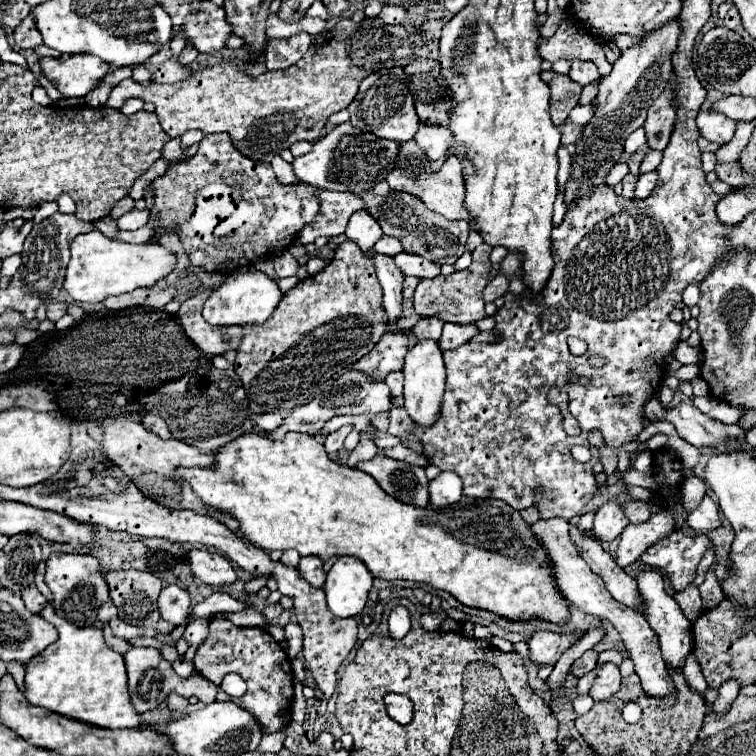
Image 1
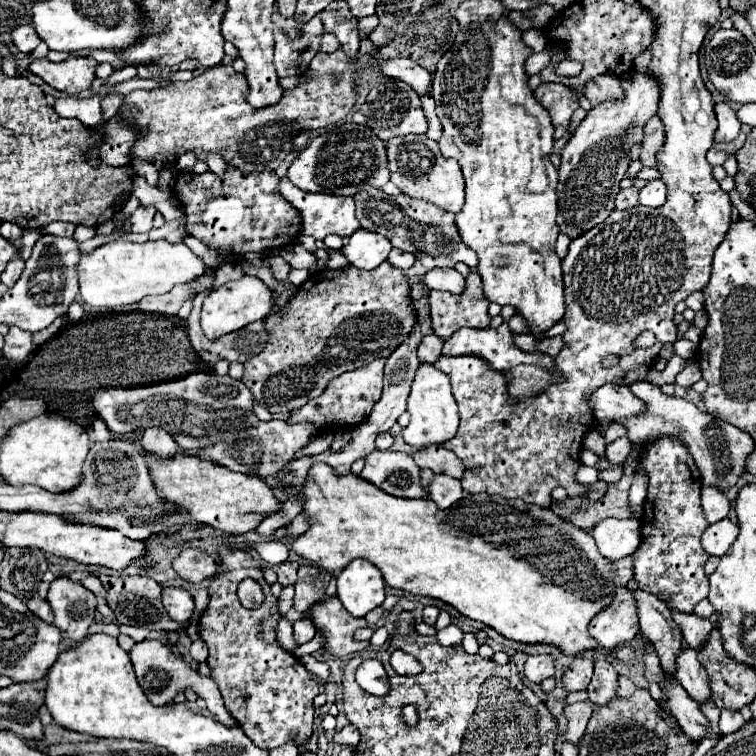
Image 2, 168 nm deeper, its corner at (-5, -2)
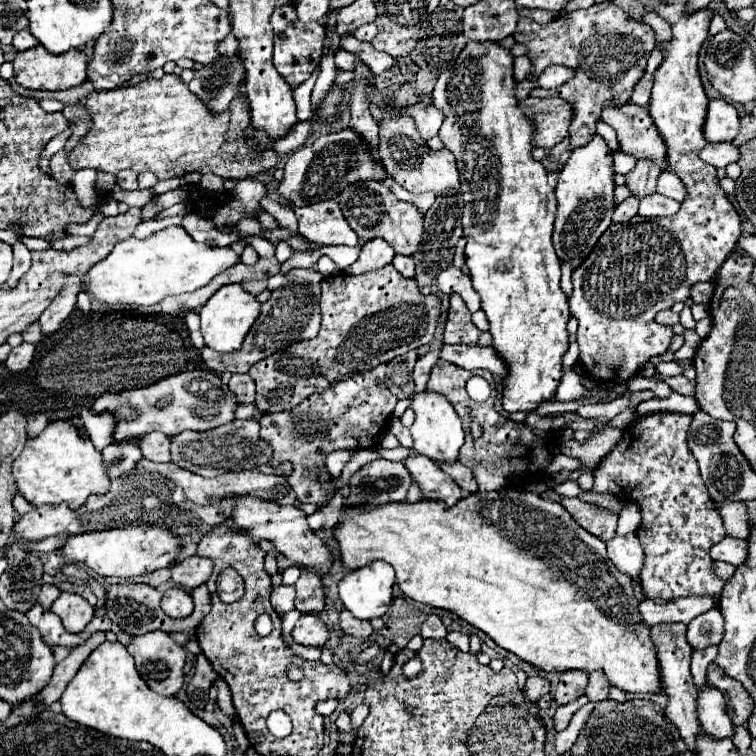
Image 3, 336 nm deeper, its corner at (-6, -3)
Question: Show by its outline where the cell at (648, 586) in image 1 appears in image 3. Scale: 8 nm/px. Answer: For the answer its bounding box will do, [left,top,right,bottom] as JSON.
[698,684,734,740]

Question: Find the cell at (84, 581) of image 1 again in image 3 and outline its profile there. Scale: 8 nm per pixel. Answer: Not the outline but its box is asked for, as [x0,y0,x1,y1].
[50,592,94,634]

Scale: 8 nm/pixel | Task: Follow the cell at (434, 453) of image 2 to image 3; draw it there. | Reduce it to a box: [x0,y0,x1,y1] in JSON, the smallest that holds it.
[442,462,478,494]

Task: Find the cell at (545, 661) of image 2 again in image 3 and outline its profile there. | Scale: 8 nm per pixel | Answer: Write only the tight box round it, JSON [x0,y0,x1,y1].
[524,676,550,702]

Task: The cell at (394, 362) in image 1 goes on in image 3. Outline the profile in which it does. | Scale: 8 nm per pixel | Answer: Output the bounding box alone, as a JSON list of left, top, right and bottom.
[260,366,398,508]

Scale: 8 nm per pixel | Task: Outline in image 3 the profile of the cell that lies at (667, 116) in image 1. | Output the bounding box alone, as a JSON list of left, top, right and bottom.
[626,162,660,198]

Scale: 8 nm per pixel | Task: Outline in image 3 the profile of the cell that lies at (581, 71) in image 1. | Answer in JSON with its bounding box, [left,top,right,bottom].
[602,102,668,170]

